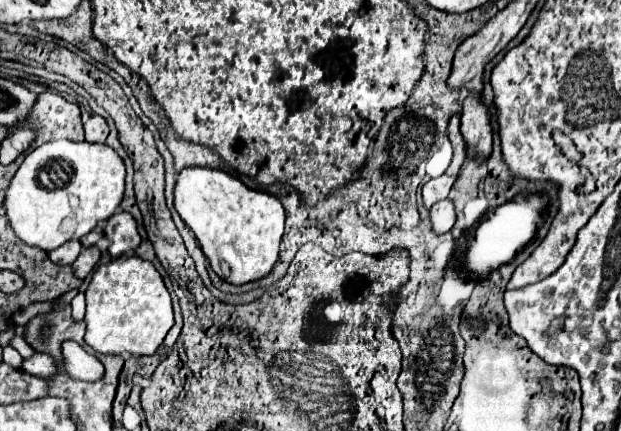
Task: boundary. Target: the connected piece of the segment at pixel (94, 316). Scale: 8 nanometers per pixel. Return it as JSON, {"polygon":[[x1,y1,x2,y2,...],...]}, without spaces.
{"polygon":[[122,254,108,264,102,264,94,270,92,280,86,290,86,342,100,354,134,354,134,356,150,356,162,344,164,336,174,324,170,294,164,286,162,276,154,268,152,262,142,260,138,256]]}

